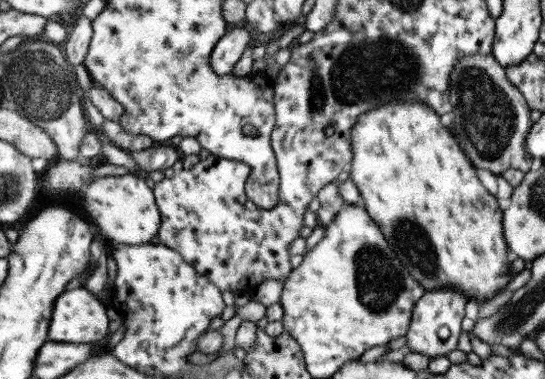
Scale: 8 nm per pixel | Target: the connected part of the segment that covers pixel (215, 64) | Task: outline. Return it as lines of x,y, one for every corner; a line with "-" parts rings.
247,25
227,32
213,46
209,65
212,67
214,74
231,74
235,62
238,62
244,49
253,43

